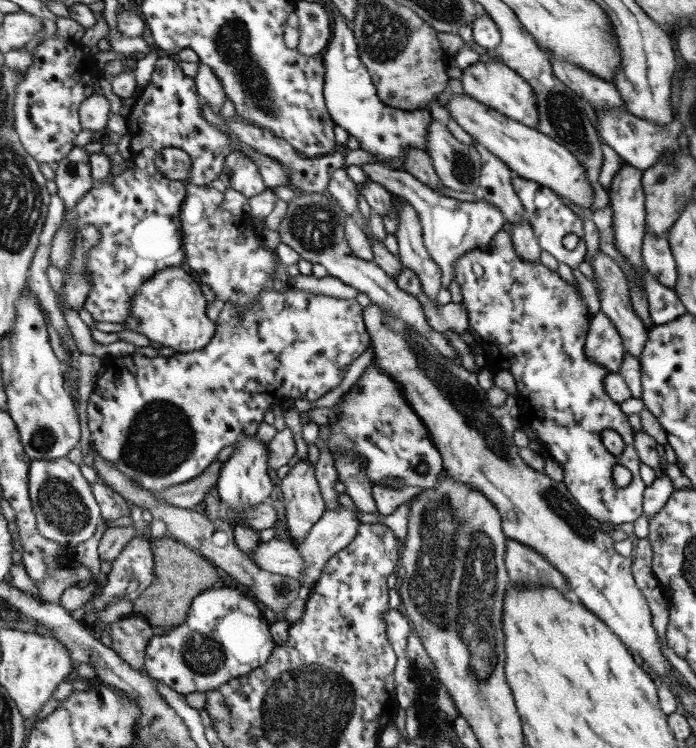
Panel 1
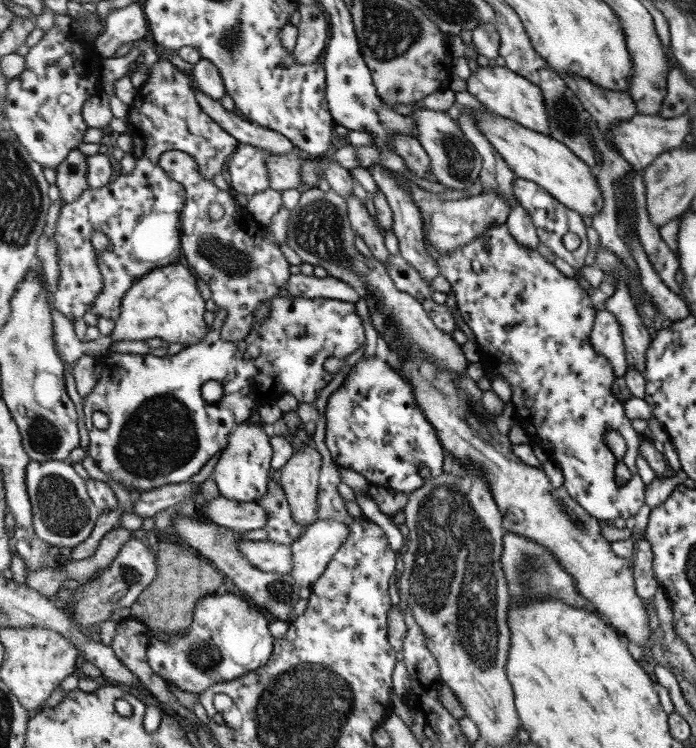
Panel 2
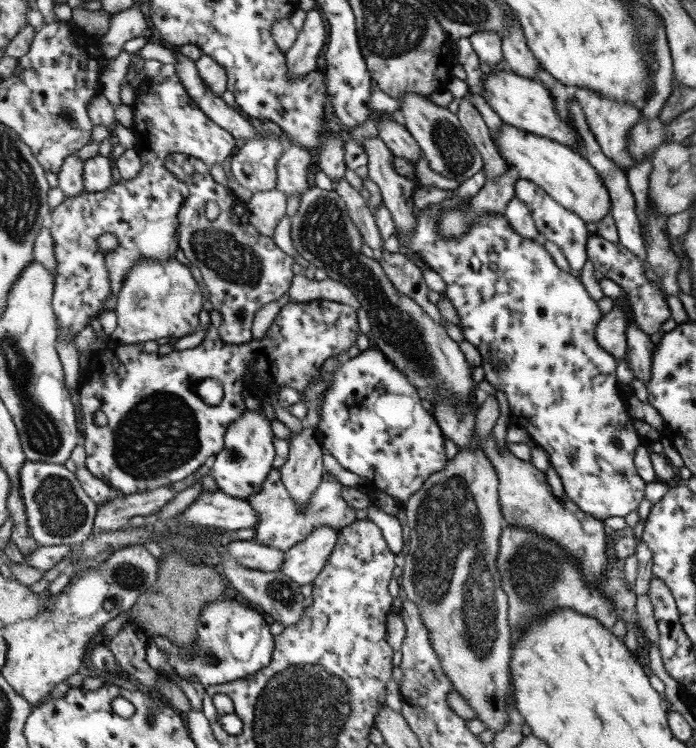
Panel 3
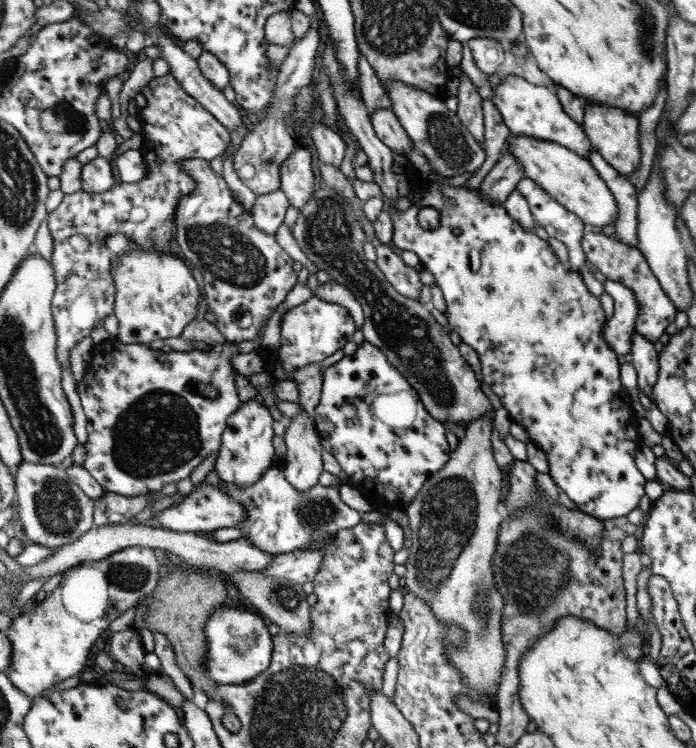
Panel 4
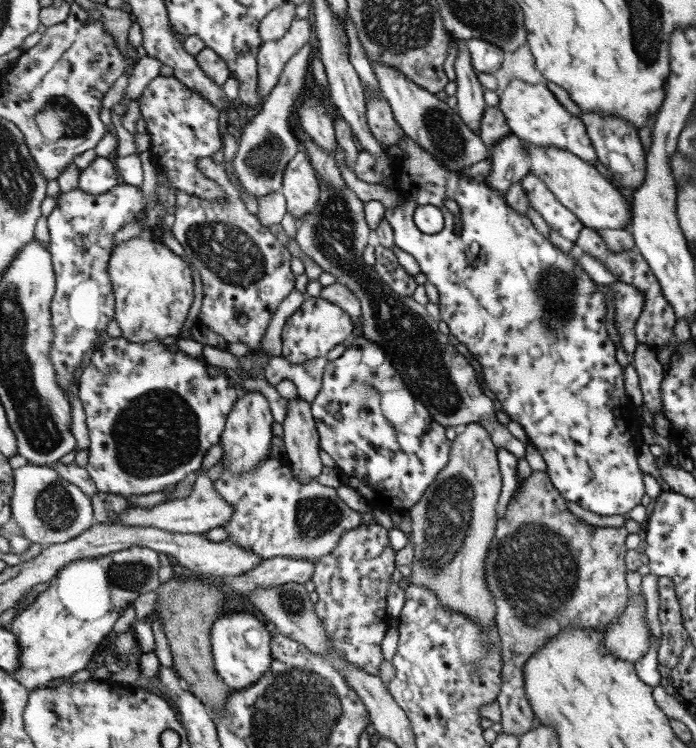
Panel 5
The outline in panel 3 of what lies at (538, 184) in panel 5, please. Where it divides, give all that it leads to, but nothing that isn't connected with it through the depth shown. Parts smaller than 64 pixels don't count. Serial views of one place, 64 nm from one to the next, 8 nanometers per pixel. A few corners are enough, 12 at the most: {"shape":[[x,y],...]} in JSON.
{"shape":[[517,182],[540,235],[579,274],[590,260],[586,220],[541,186]]}

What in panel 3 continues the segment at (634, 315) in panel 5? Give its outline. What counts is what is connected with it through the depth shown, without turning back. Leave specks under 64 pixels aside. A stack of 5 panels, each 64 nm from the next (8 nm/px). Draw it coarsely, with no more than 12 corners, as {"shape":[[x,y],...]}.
{"shape":[[604,277],[603,295],[616,304],[596,328],[602,347],[617,359],[617,374],[626,385],[634,370],[625,361],[631,299],[624,288]]}

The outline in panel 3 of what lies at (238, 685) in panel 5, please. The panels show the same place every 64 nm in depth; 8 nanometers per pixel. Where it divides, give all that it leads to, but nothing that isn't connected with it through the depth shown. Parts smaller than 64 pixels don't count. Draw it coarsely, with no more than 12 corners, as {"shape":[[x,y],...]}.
{"shape":[[228,597],[200,616],[191,660],[150,644],[147,662],[205,689],[269,667],[271,624]]}

